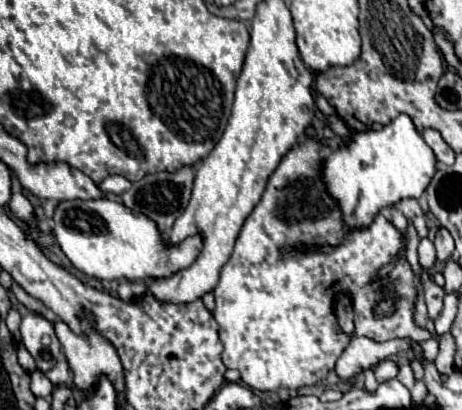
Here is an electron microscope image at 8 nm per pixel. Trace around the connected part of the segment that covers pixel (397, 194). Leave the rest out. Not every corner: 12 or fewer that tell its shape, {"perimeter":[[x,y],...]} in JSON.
{"perimeter":[[406,114],[322,162],[348,230],[420,198],[434,152]]}

